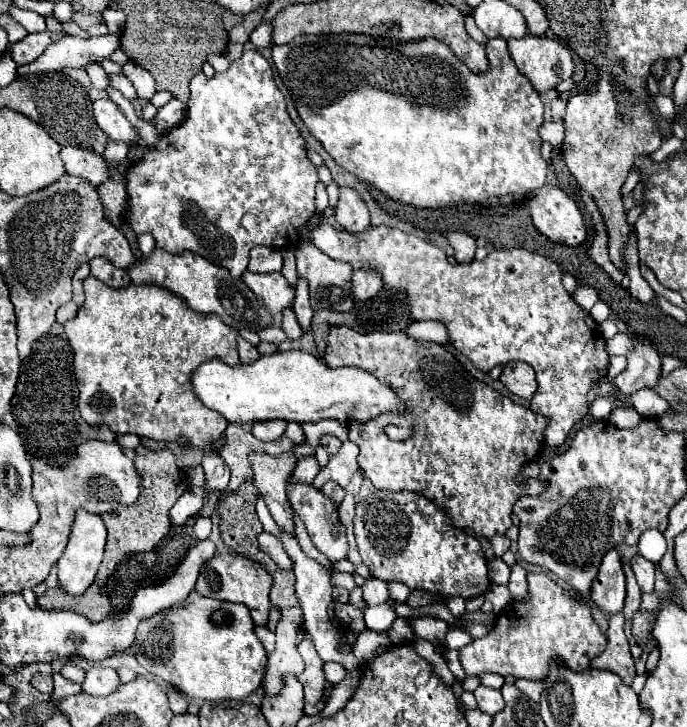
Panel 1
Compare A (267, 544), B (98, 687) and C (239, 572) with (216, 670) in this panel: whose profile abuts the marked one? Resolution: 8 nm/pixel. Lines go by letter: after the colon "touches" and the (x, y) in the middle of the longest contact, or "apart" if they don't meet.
A: apart
B: touches (106, 666)
C: touches (228, 601)

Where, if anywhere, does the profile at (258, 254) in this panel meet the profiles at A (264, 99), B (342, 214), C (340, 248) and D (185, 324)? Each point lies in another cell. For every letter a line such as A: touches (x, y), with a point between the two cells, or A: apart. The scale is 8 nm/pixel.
A: touches (258, 246)
B: apart
C: apart
D: apart

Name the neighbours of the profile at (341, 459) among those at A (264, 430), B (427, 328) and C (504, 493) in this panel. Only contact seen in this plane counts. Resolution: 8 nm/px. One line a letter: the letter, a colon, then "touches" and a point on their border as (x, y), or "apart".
A: apart
B: apart
C: touches (358, 451)

